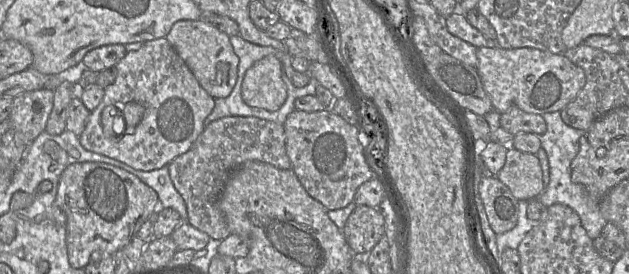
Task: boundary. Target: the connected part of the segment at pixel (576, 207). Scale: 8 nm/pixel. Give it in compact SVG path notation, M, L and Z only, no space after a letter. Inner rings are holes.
M559 111L545 113L542 116L546 121L547 130L539 138L541 148L545 150L548 158L550 181L547 188L539 196L539 201L546 208L557 203L571 208L579 216L581 225L588 237L594 240L601 235L601 231L607 221L601 214L599 203L591 199L585 187L574 184L571 181L571 162L579 151L579 141L585 131L566 125Z

